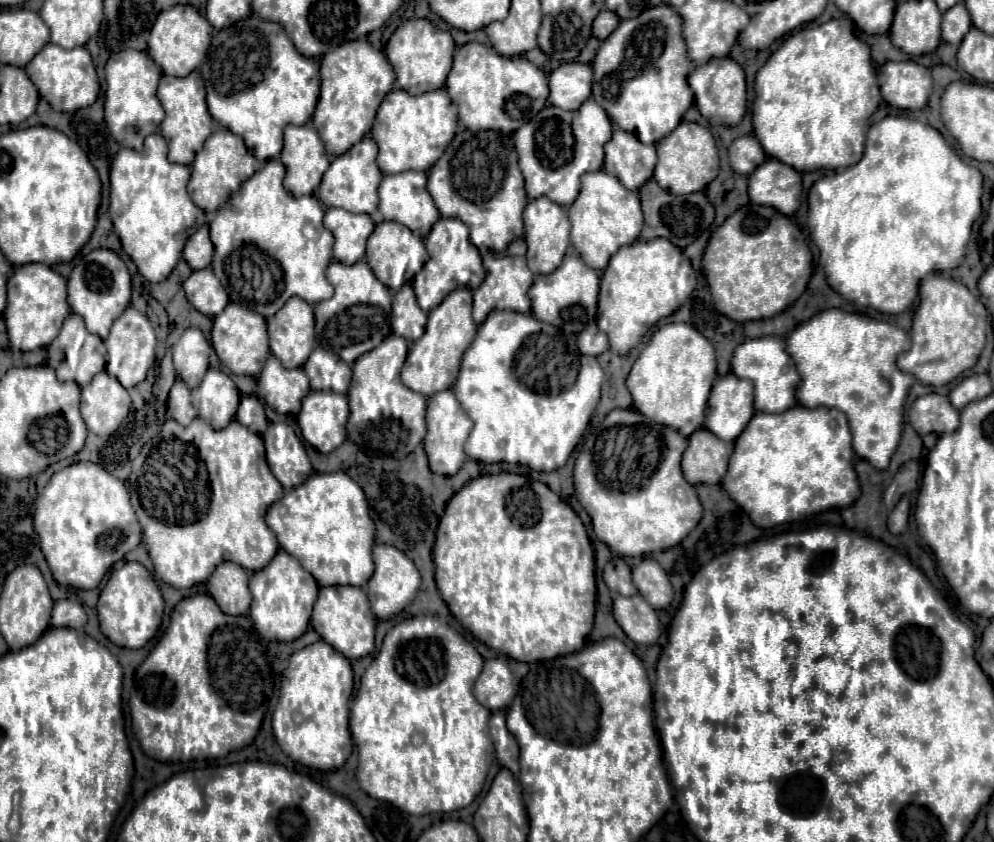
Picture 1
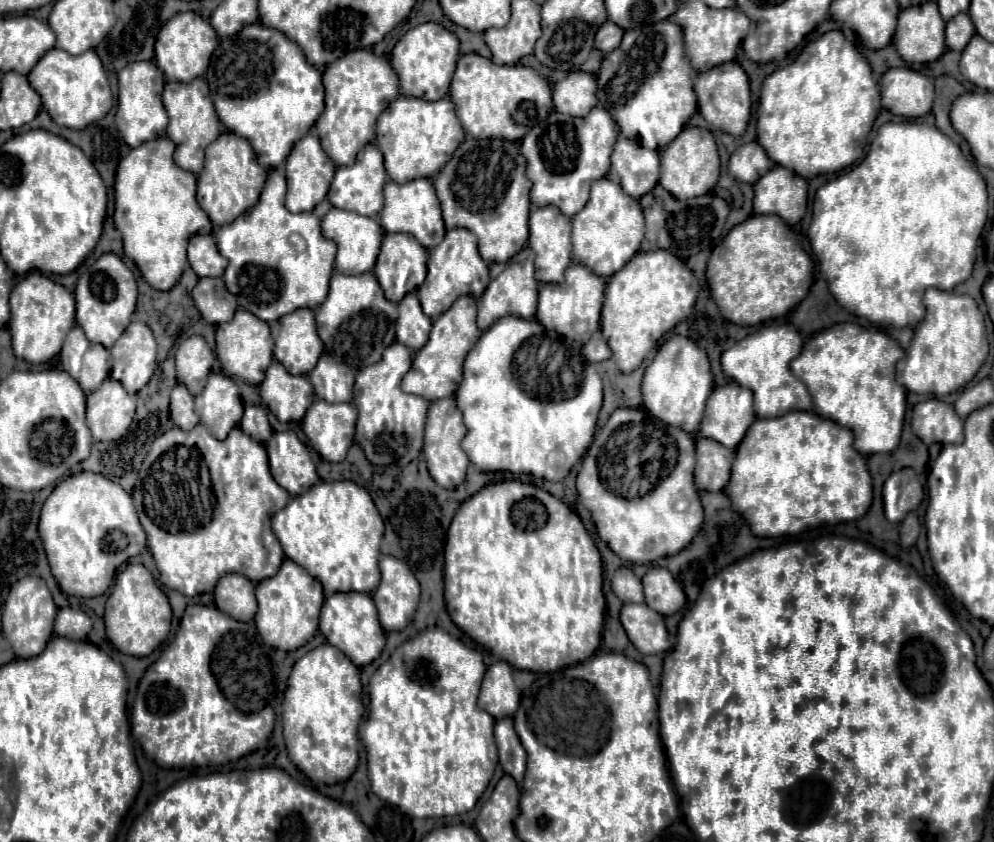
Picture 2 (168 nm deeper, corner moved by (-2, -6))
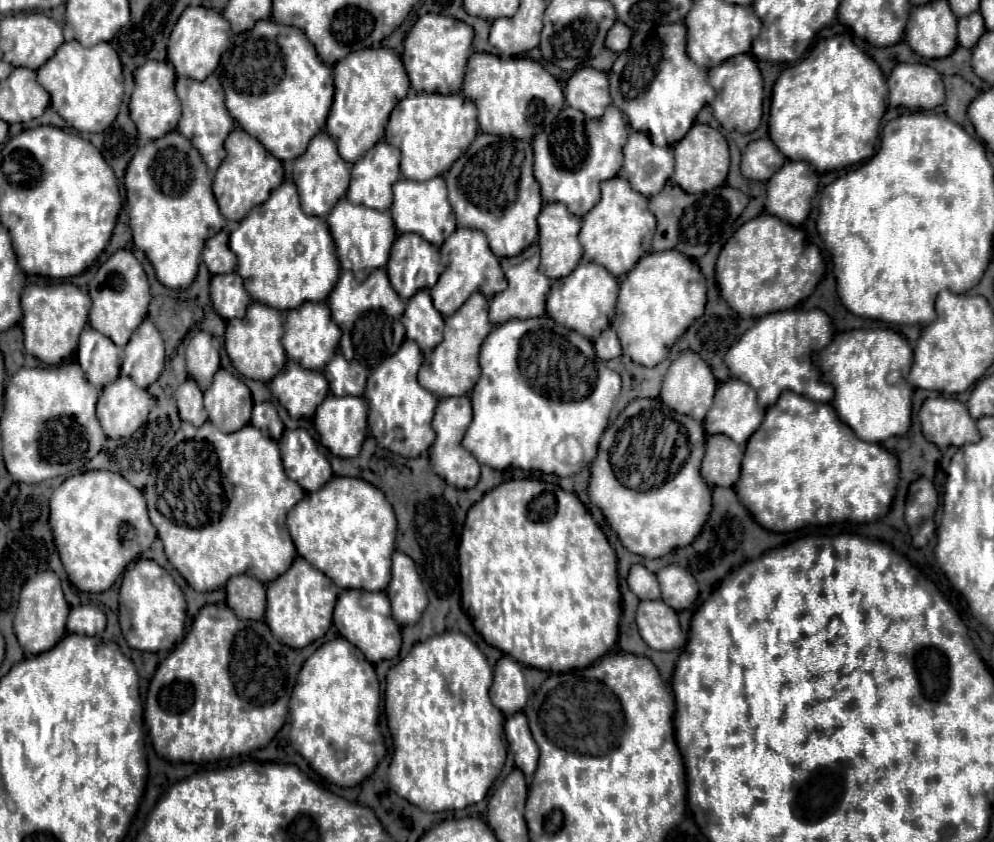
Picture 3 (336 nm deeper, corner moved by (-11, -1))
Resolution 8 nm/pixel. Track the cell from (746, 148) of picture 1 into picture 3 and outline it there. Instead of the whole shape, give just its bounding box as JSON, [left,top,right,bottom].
[741,137,785,181]

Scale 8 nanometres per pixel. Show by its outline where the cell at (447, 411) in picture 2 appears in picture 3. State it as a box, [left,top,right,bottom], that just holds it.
[429,395,479,489]

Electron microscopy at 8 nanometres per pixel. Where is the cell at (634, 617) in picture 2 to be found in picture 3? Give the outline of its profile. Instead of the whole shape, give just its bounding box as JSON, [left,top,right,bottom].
[637,601,685,651]

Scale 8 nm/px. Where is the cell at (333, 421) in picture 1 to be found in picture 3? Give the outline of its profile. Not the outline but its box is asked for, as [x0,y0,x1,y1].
[315,395,367,457]

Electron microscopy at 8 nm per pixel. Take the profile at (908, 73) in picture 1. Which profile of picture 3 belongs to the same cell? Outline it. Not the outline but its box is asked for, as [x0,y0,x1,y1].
[887,63,945,109]

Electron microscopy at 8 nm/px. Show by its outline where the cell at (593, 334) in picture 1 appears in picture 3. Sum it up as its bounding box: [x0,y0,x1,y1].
[595,327,621,361]

